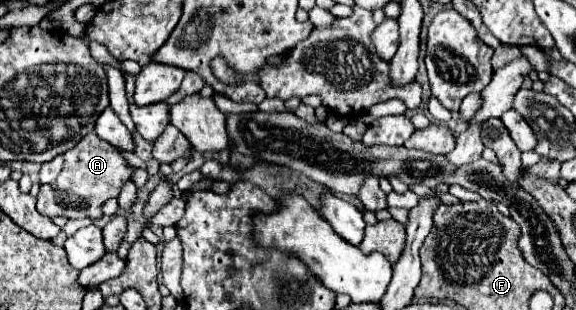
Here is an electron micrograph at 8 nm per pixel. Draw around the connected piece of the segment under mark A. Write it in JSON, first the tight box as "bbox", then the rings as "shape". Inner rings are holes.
{"bbox":[37,132,131,220],"shape":[[[89,132],[73,150],[65,156],[65,166],[59,178],[53,184],[43,184],[37,196],[37,210],[45,216],[67,216],[67,218],[85,218],[91,216],[93,220],[101,218],[101,204],[107,198],[117,198],[123,182],[131,178],[129,164],[115,152],[115,146],[97,138],[97,134]]]}

